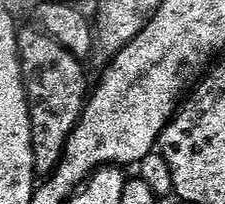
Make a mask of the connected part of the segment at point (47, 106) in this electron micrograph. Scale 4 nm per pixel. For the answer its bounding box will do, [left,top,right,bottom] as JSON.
[19,30,89,177]

